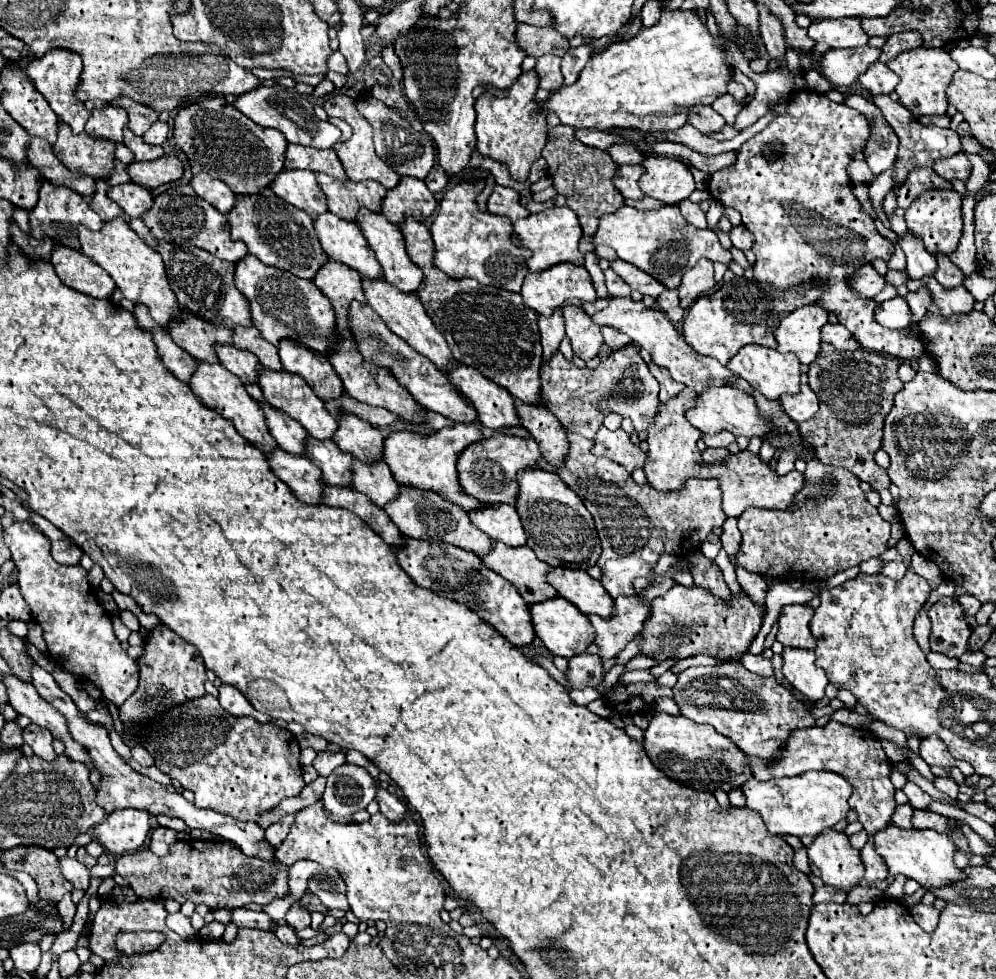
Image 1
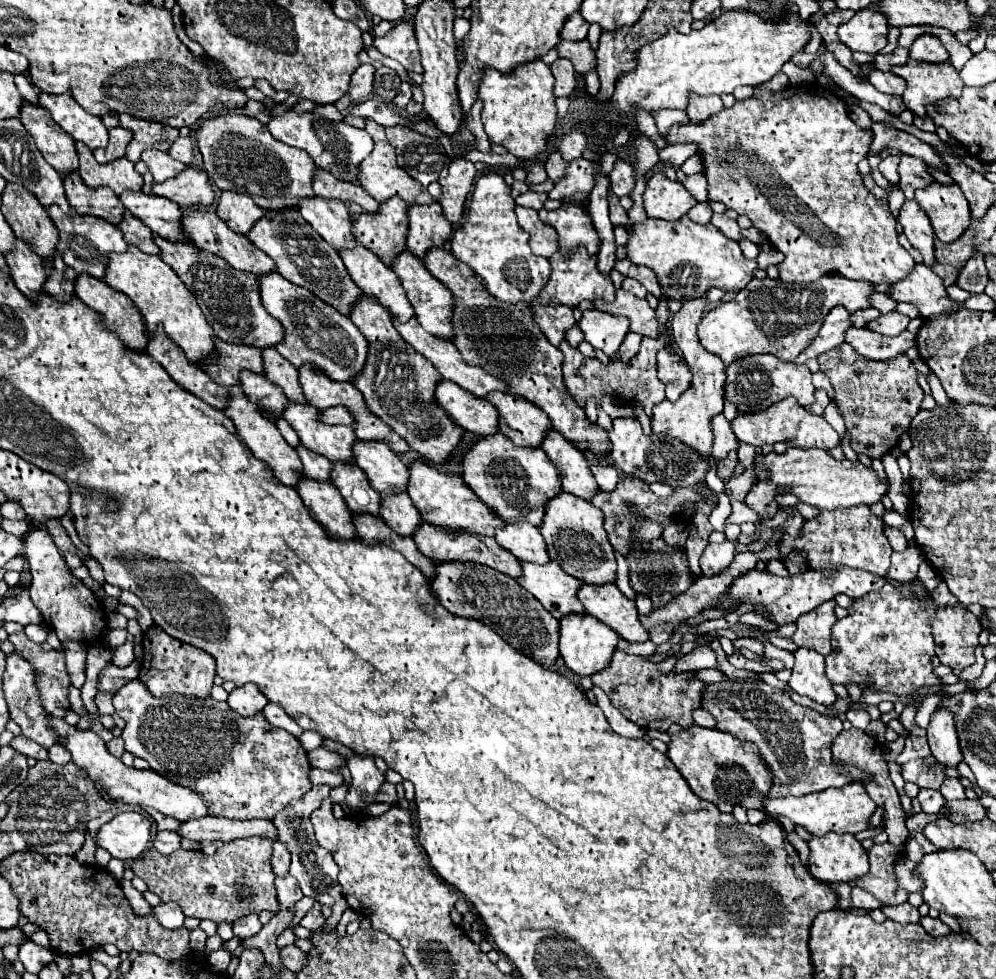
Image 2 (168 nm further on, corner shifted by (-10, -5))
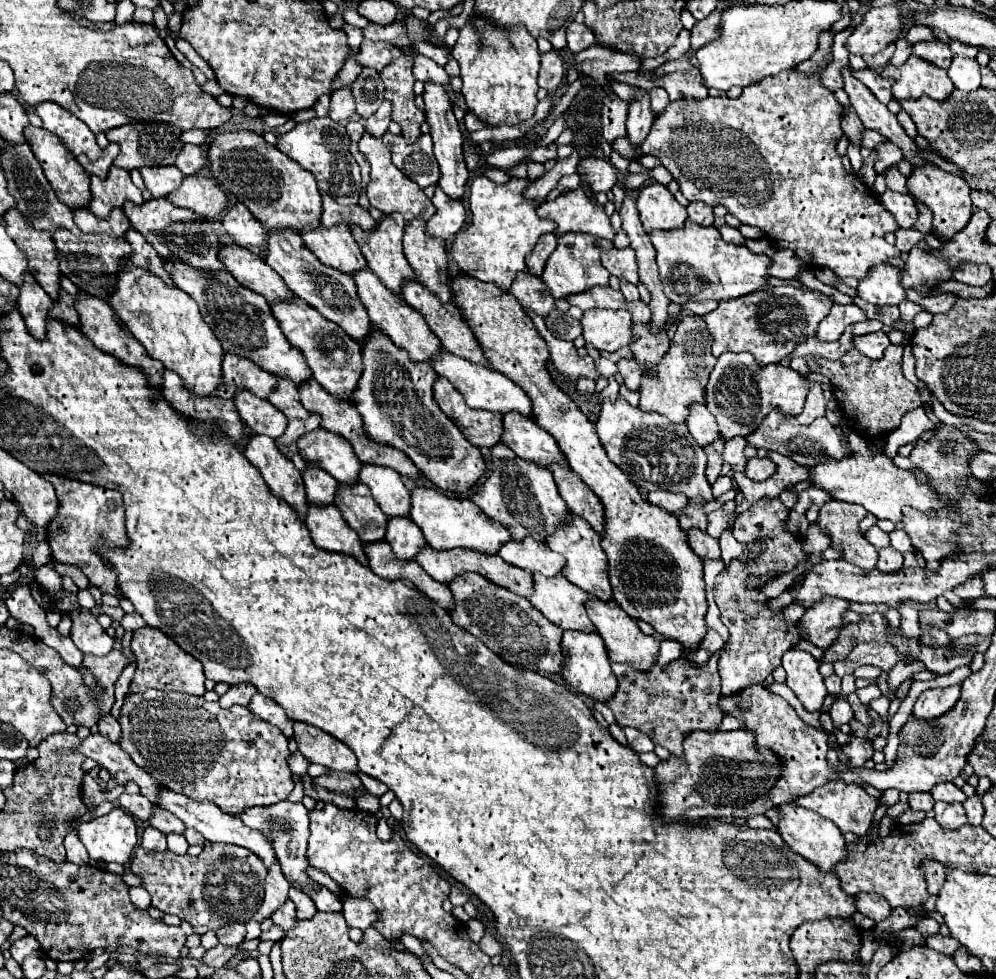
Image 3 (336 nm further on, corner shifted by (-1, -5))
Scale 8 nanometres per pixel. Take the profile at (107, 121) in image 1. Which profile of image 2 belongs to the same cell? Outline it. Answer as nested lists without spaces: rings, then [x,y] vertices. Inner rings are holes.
[[[122,127],[110,129],[110,143],[108,143],[108,147],[94,151],[96,161],[98,161],[98,163],[110,163],[110,161],[114,161],[114,159],[124,157],[124,151],[126,151],[130,139],[132,139],[130,131],[126,131],[126,129],[122,129]]]

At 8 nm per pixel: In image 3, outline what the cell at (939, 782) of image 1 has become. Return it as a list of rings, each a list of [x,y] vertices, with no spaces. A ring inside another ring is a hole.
[[[939,783],[937,787],[931,789],[931,795],[935,801],[945,801],[945,803],[953,803],[953,801],[965,801],[967,795],[955,785],[955,783]]]

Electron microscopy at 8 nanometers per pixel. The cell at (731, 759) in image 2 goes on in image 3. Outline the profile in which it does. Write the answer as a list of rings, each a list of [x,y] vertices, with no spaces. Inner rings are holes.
[[[691,731],[685,735],[683,755],[669,757],[655,767],[661,791],[661,815],[667,821],[677,819],[725,819],[739,805],[765,795],[781,775],[777,755],[755,745],[753,733],[737,731]]]

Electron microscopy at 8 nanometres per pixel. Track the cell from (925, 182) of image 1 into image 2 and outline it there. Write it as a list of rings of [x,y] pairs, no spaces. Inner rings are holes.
[[[912,155],[900,157],[898,173],[900,173],[898,187],[904,191],[906,199],[914,199],[914,191],[930,185],[930,181],[932,181],[932,177],[926,173],[926,163],[922,159],[912,157]]]

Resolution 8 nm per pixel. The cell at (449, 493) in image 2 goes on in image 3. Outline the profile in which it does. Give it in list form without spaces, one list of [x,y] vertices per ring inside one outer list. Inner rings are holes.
[[[415,487],[411,491],[411,519],[423,531],[433,549],[469,547],[481,553],[497,553],[497,549],[511,539],[511,533],[497,521],[489,519],[471,499],[447,495],[435,487]]]

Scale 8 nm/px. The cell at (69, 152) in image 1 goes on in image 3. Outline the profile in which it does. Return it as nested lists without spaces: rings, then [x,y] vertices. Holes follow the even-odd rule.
[[[111,167],[107,179],[97,179],[95,175],[91,175],[91,201],[89,201],[89,209],[97,215],[97,217],[107,217],[109,211],[113,207],[121,207],[125,201],[133,201],[133,203],[141,203],[141,191],[133,185],[129,173],[125,169],[119,167]]]

